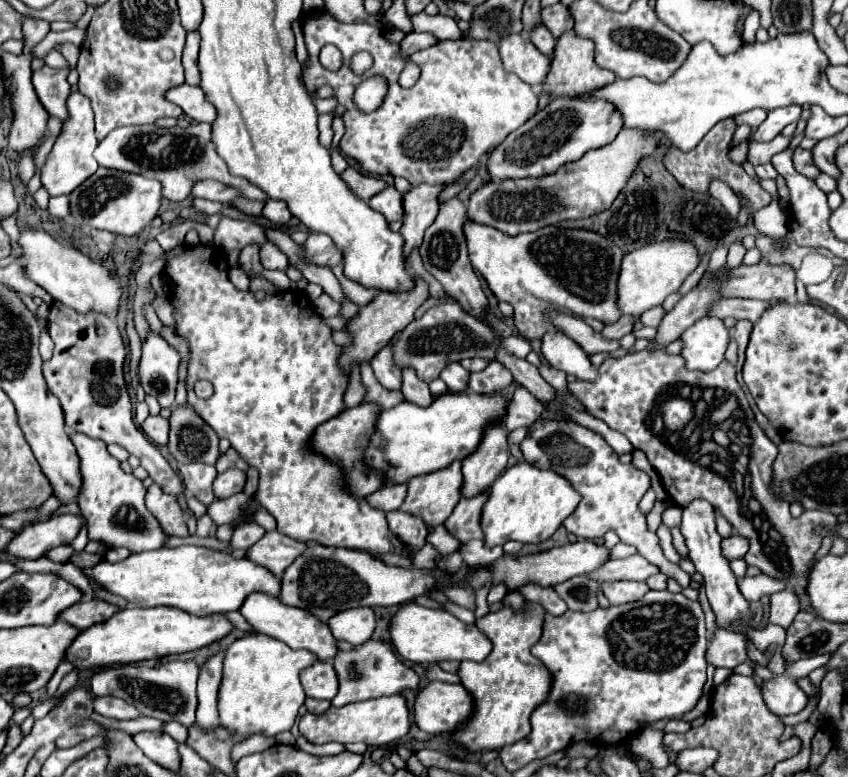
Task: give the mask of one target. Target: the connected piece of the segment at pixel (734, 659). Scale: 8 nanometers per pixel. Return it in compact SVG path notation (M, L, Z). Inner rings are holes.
M717 630L709 638L707 646L707 662L713 664L715 668L735 668L741 662L747 660L747 636L733 632L733 630Z

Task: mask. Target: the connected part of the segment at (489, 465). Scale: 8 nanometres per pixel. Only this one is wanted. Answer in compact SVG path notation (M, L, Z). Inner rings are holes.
M497 422L485 430L485 436L475 454L463 460L461 498L479 496L481 492L487 492L495 478L507 468L507 460L509 460L507 432L505 426Z

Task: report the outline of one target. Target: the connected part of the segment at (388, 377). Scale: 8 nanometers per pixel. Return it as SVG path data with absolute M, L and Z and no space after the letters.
M389 346L381 348L371 358L371 368L375 372L375 378L387 388L387 390L401 390L401 370L393 362L393 352Z

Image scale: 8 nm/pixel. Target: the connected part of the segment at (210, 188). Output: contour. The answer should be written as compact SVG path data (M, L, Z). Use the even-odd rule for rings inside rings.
M199 180L199 182L195 184L195 188L191 190L191 194L197 196L197 198L217 200L217 202L221 202L221 204L231 202L231 200L235 200L235 198L241 196L241 192L239 192L237 188L225 186L225 184L217 182L217 180Z

